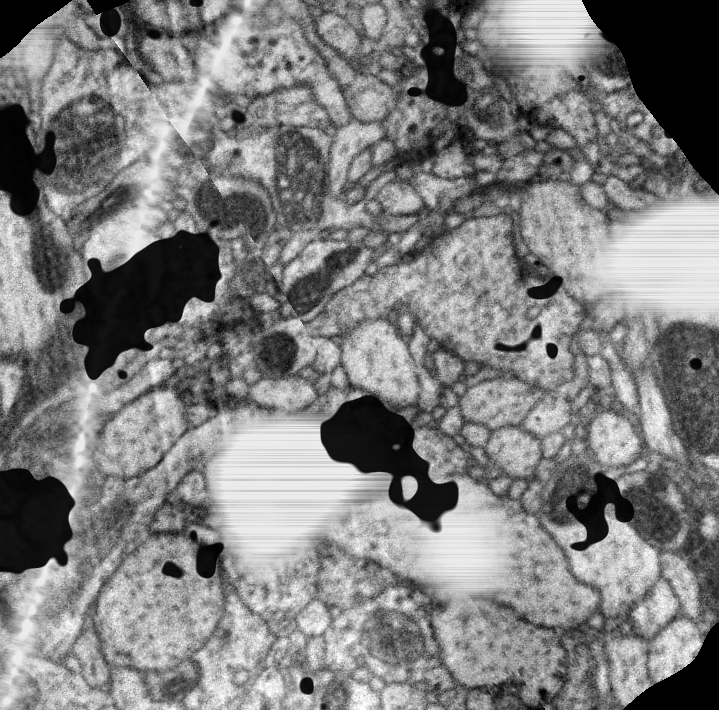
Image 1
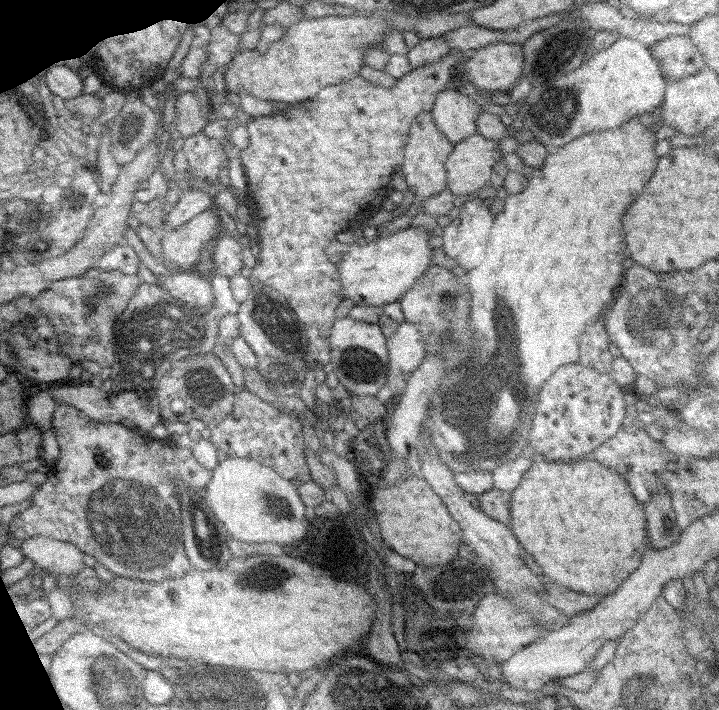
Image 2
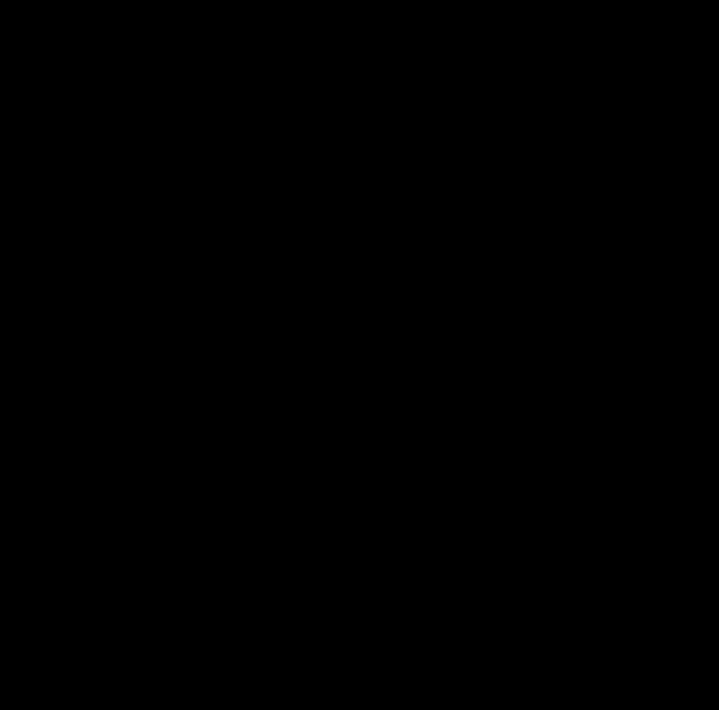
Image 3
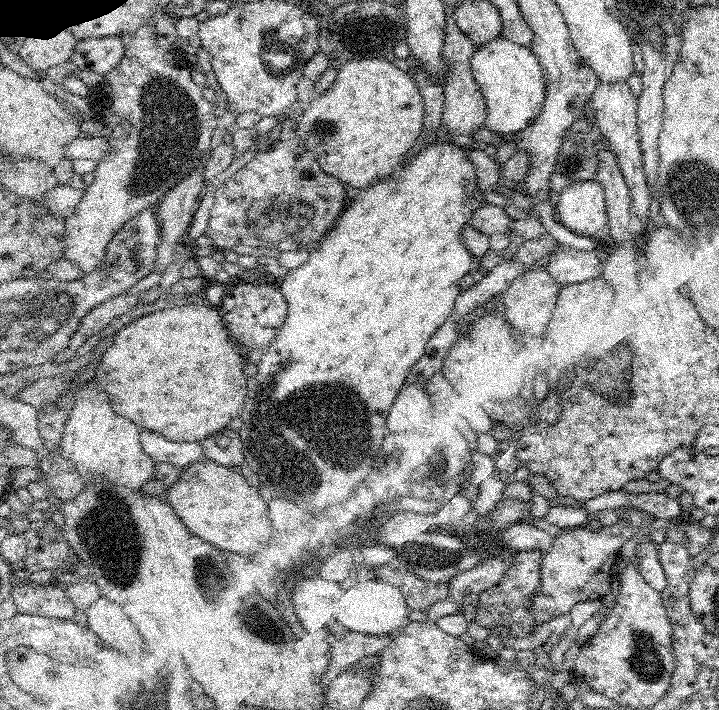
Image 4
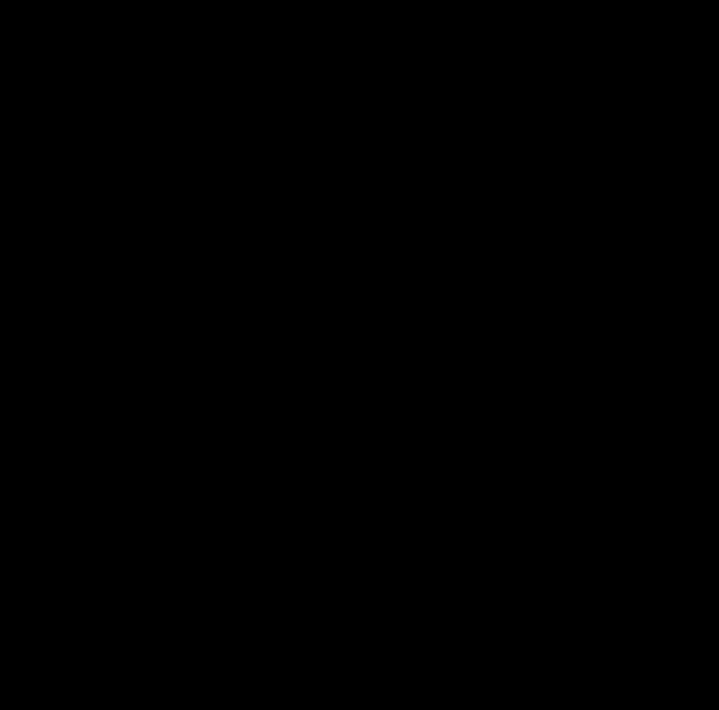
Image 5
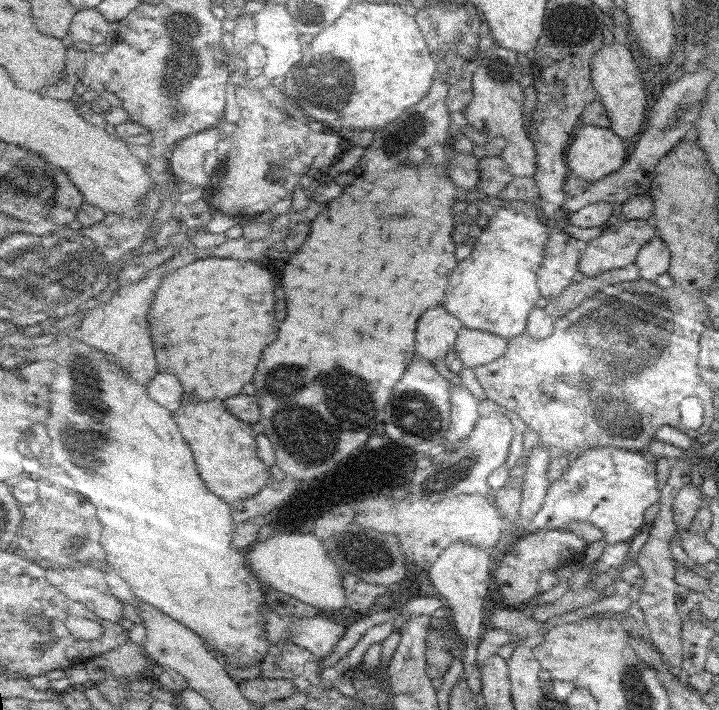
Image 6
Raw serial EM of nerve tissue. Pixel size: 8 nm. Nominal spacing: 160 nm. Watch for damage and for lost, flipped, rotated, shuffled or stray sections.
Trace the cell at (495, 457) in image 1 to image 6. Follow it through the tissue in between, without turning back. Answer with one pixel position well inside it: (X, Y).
(562, 256)

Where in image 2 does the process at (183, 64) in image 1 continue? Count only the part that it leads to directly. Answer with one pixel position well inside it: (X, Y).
(17, 446)

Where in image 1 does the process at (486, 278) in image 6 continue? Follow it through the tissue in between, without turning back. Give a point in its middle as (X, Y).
(375, 356)

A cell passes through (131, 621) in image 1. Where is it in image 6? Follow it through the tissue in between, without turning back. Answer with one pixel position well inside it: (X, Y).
(212, 319)

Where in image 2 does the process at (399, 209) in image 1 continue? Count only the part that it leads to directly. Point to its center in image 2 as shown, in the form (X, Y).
(181, 244)

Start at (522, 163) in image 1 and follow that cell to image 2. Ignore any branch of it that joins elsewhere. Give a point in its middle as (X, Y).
(192, 117)

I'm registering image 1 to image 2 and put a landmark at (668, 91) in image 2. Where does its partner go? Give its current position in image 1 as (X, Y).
(623, 623)

